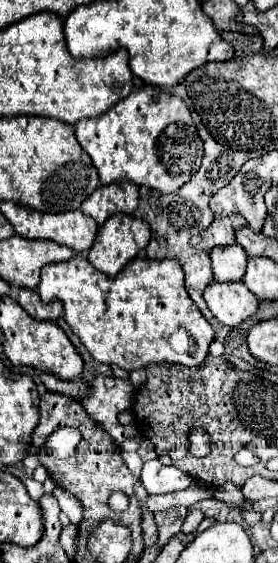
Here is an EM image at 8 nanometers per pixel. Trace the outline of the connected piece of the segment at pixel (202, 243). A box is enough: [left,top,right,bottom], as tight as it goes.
[190,215,246,251]

